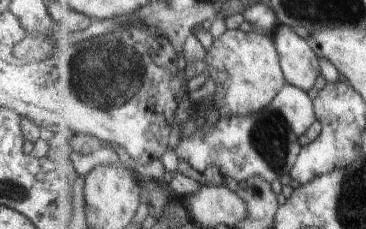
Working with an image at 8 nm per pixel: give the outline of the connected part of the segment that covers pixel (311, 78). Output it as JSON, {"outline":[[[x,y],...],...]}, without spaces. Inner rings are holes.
{"outline":[[[280,24],[276,41],[289,83],[310,91],[323,75],[323,58],[311,40],[296,33],[296,27]]]}

